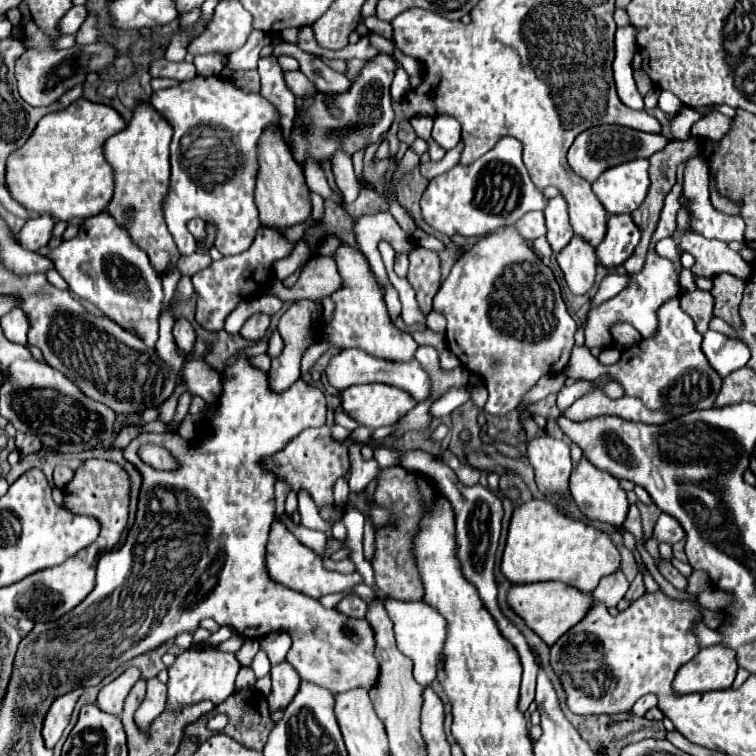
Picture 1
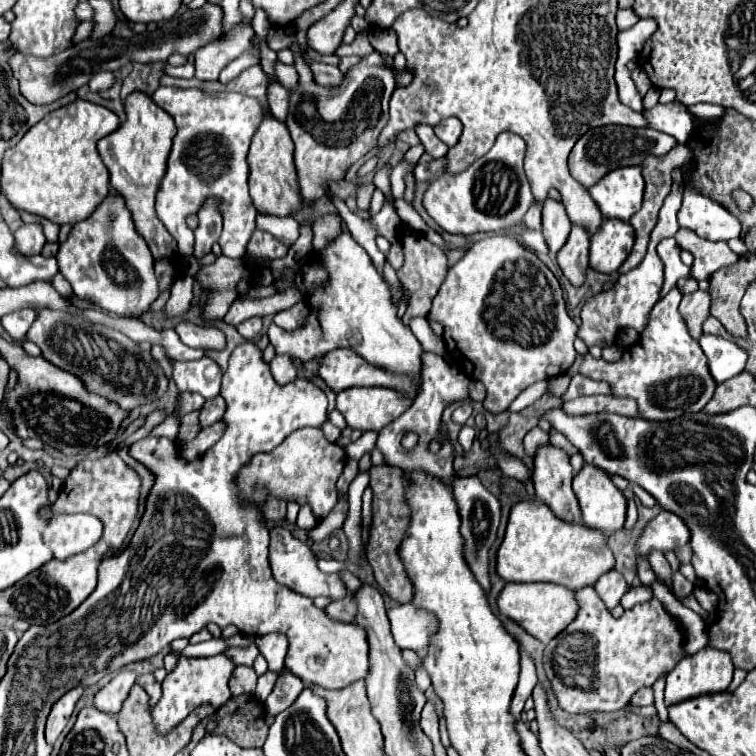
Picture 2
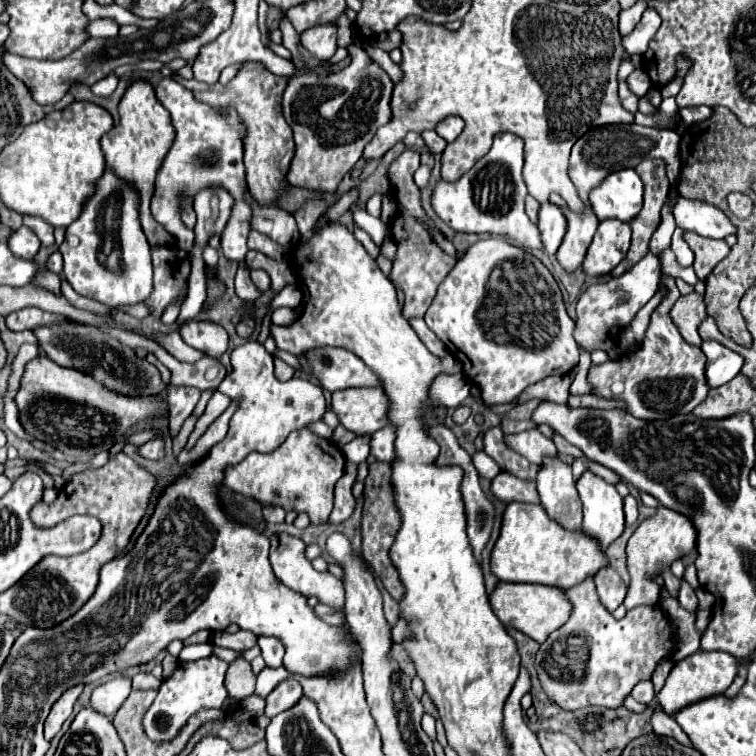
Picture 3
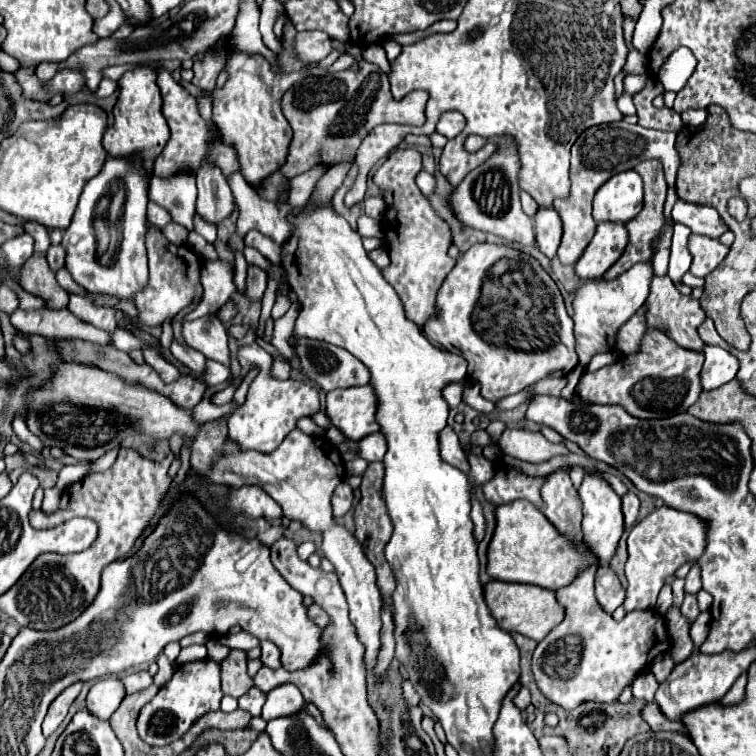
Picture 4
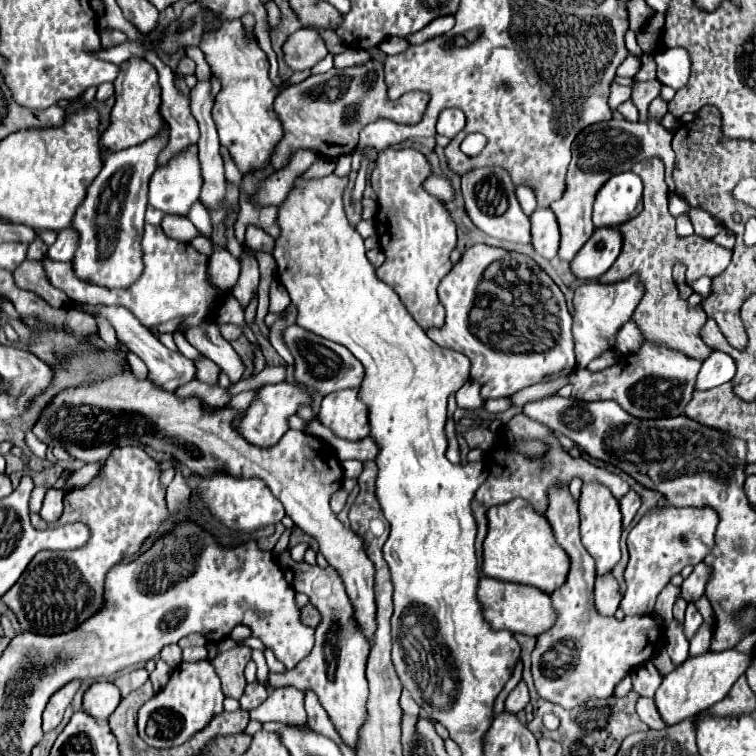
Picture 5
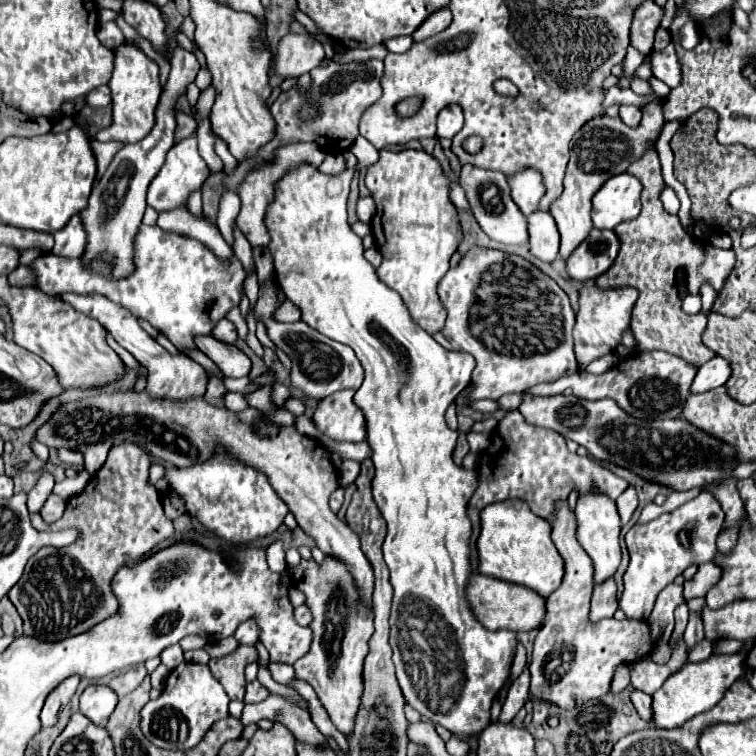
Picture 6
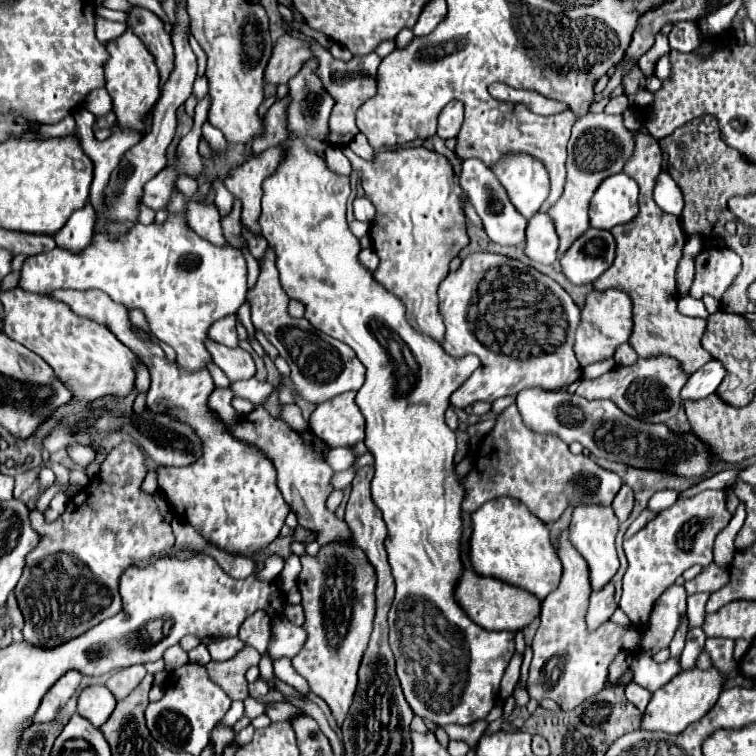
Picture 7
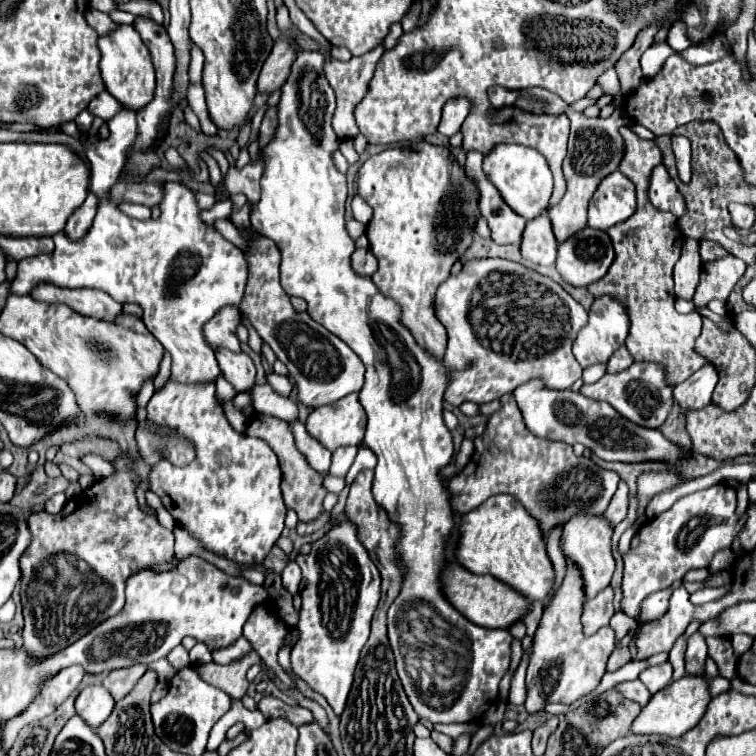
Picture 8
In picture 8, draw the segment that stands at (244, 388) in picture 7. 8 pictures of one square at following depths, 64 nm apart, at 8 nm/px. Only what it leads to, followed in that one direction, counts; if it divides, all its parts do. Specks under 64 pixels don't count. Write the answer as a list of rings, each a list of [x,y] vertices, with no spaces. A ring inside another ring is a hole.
[[[254,384],[246,394],[252,398],[252,406],[256,412],[276,416],[284,422],[298,420],[298,406],[280,394],[276,394],[270,384]]]

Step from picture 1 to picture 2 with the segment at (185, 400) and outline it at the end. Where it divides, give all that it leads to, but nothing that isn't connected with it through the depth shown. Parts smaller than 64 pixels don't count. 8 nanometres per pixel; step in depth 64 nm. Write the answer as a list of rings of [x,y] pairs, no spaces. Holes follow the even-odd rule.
[[[173,412],[167,419],[165,419],[161,424],[154,427],[149,435],[152,436],[165,436],[170,439],[175,439],[178,435],[180,426],[180,420]]]

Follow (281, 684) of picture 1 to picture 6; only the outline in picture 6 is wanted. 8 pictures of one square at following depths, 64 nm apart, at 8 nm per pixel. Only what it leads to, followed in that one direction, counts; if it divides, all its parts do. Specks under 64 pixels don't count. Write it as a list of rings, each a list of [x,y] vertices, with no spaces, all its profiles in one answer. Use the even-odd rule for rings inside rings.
[[[270,694],[264,702],[244,706],[244,712],[242,712],[244,726],[264,720],[264,718],[284,724],[302,742],[306,742],[306,740],[308,740],[308,744],[324,744],[326,742],[326,738],[314,726],[308,710],[298,706],[296,702],[286,700],[280,694]]]

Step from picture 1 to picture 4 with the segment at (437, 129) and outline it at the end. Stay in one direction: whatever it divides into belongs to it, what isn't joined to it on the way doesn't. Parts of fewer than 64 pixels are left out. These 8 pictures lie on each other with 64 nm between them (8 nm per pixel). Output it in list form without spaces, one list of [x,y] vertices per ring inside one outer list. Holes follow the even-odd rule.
[[[446,112],[446,114],[442,114],[442,118],[436,126],[436,132],[440,132],[446,138],[456,138],[462,132],[464,124],[466,124],[466,120],[460,112]]]

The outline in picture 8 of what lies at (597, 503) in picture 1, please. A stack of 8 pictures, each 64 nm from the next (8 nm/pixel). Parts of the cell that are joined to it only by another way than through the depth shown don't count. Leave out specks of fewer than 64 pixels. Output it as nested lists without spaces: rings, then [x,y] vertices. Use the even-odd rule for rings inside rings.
[[[580,514],[580,516],[572,516],[572,520],[564,524],[562,552],[564,556],[568,556],[572,562],[580,566],[588,600],[594,598],[600,590],[604,590],[610,584],[610,578],[614,574],[616,560],[612,556],[612,532],[614,532],[614,526],[604,516]]]

